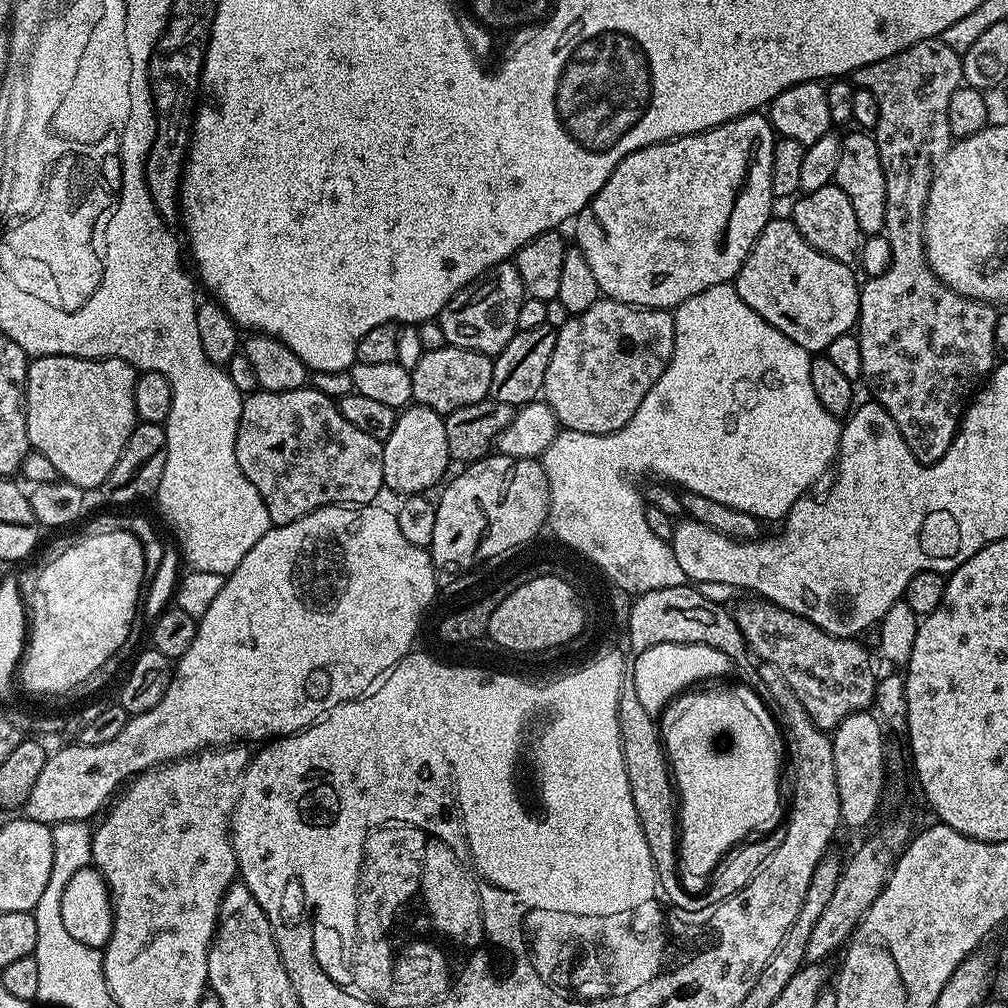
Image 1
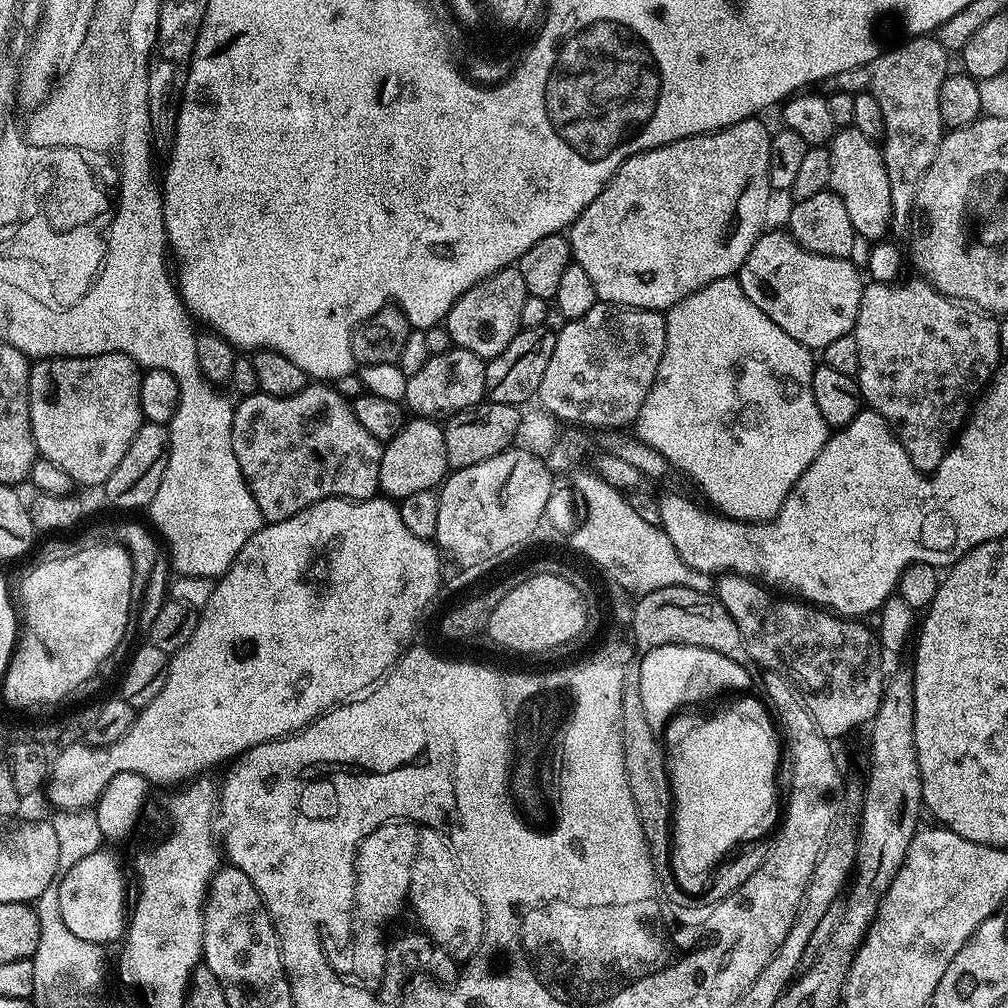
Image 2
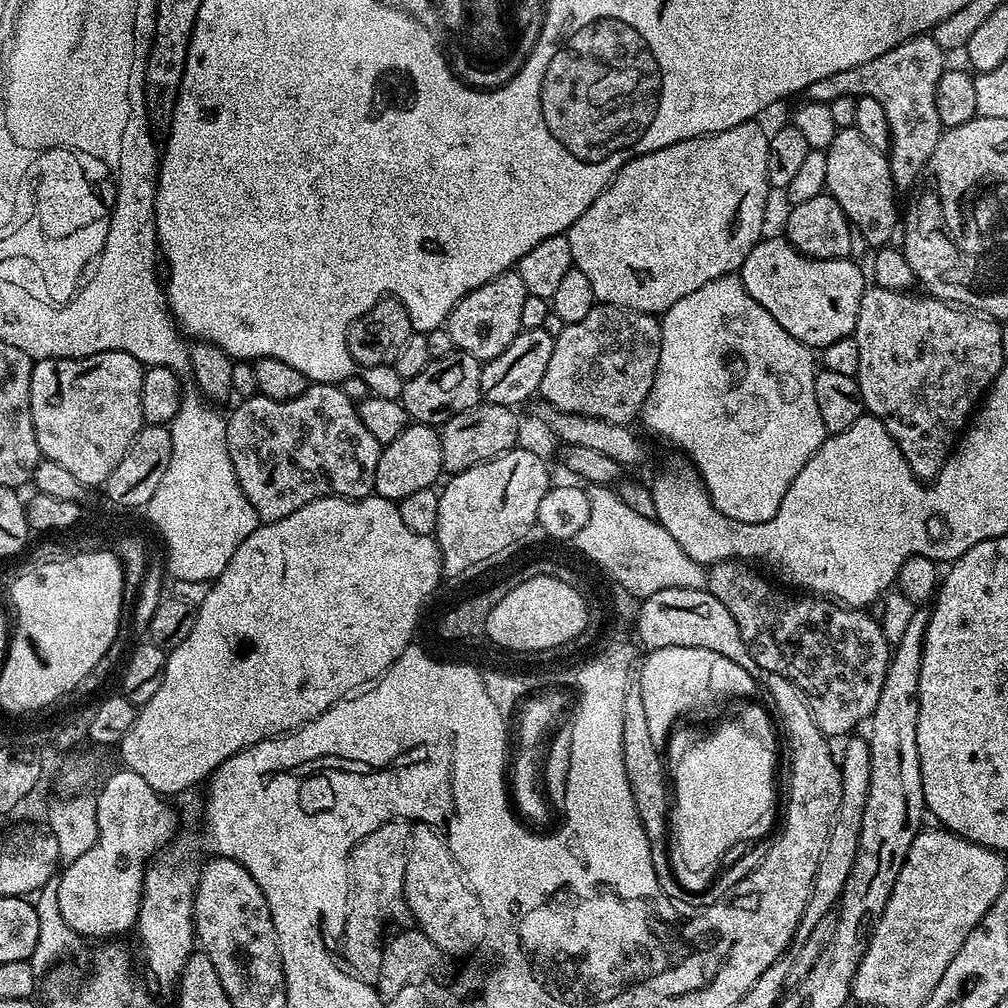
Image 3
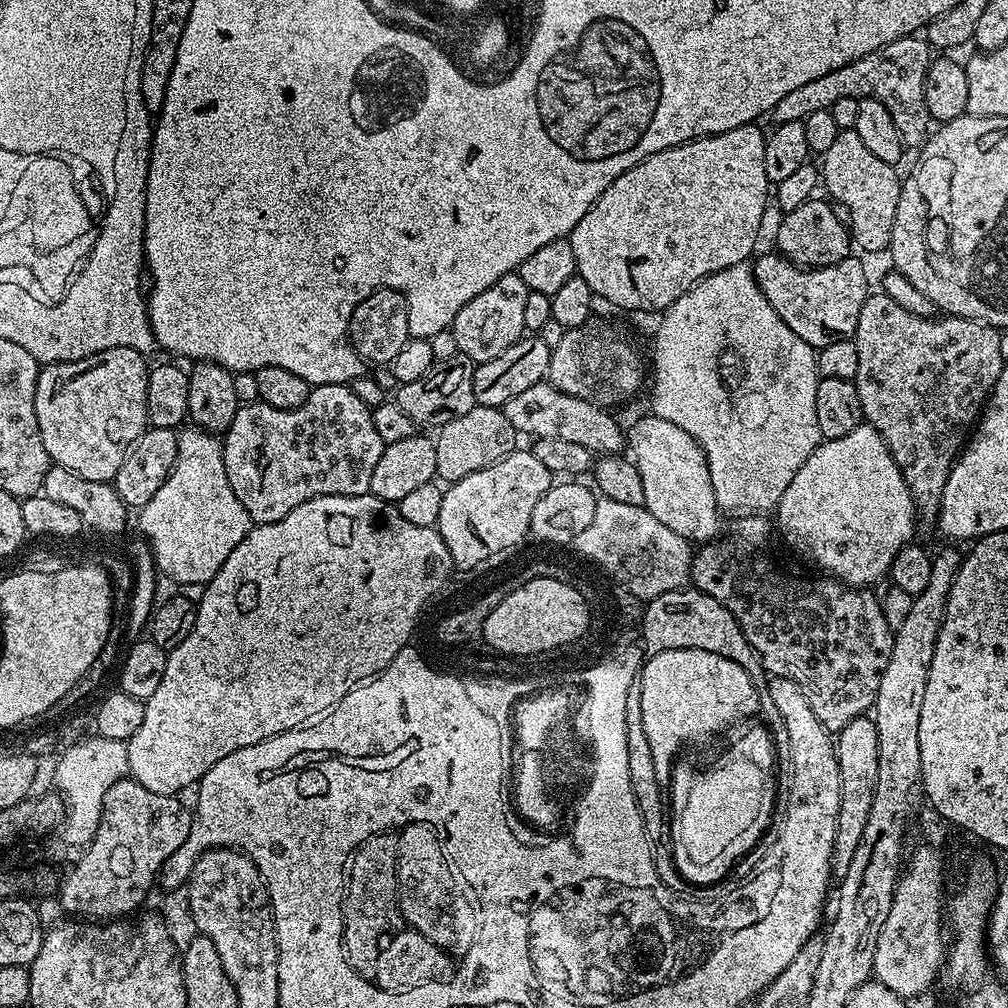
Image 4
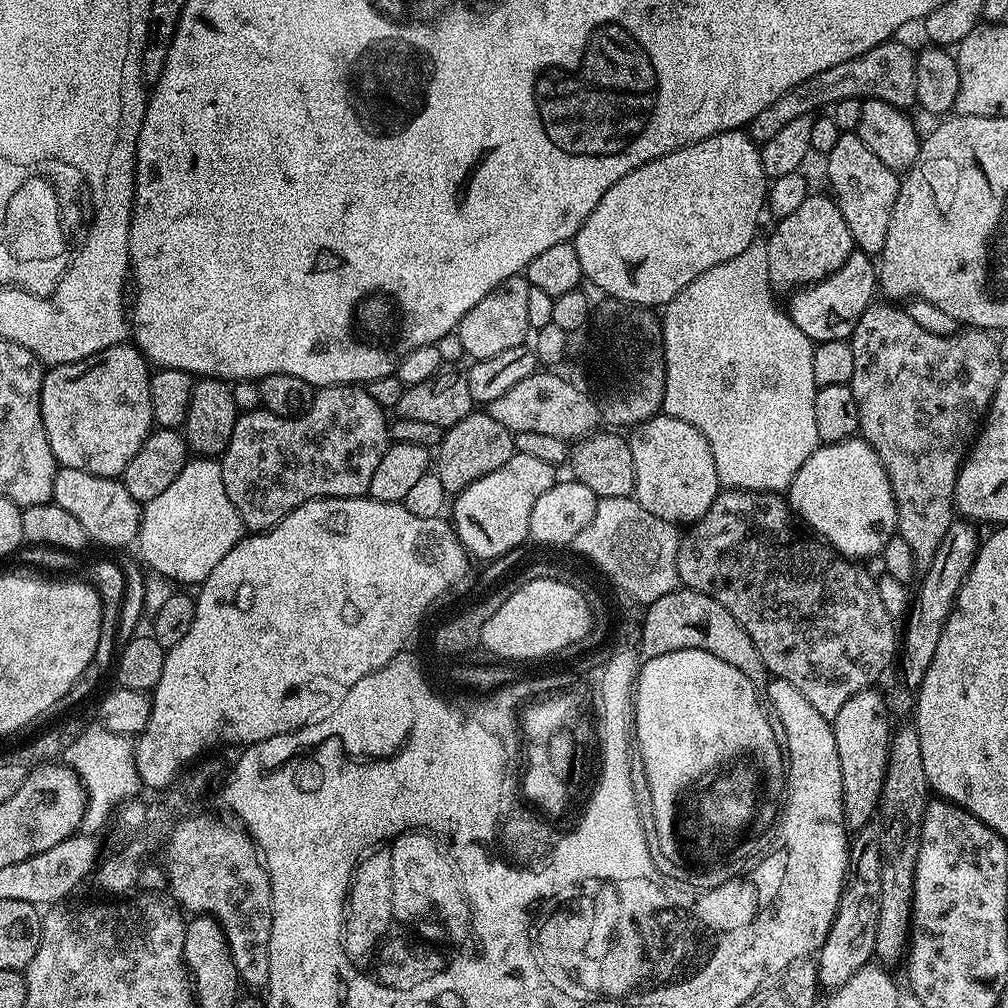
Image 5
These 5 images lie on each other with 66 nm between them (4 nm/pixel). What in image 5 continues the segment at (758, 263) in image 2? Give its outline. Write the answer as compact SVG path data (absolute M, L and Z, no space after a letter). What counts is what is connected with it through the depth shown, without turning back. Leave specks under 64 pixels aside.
M853 250L850 258L837 272L831 272L826 278L816 281L791 293L792 301L786 304L789 318L816 344L848 340L858 318L873 303L878 292L878 268L873 257L867 252Z

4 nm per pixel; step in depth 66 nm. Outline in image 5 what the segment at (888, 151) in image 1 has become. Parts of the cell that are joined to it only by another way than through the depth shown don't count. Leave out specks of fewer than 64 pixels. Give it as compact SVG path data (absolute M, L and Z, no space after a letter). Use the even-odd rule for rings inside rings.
M899 39L887 40L884 44L866 50L858 58L850 58L850 62L838 62L838 66L830 66L822 70L822 74L814 74L806 78L806 82L798 82L794 90L786 90L782 98L770 102L766 110L760 111L752 123L747 125L746 131L757 145L762 146L778 130L794 118L812 116L817 110L831 109L833 104L842 102L846 98L854 98L861 102L865 100L881 100L895 108L911 109L916 104L916 91L914 90L914 66L916 65L916 52L908 49L906 45L899 44ZM873 302L858 318L858 326L854 326L850 337L850 343L854 350L854 374L850 385L854 394L854 402L858 402L858 418L860 419L859 435L878 454L878 458L884 464L890 478L892 493L896 496L896 526L898 535L906 538L910 550L914 550L914 558L917 565L927 566L931 564L934 554L938 554L938 546L942 546L942 538L946 530L954 522L954 501L956 498L956 479L960 473L960 466L966 459L966 453L973 443L978 432L978 425L982 417L992 405L994 394L998 390L998 382L1006 371L1005 361L1000 358L1000 349L995 339L991 340L989 333L984 330L957 330L954 334L943 336L942 334L926 334L922 326L917 326L910 318L910 314L904 312L903 307L892 302Z

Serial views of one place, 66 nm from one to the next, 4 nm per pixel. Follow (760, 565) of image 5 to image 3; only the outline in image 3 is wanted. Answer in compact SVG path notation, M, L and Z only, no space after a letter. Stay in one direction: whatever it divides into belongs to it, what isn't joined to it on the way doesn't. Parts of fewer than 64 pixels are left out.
M739 560L711 565L706 572L706 591L734 614L734 622L742 630L742 642L746 642L761 673L782 674L782 678L794 682L804 693L810 714L824 736L844 738L855 733L859 729L856 727L863 720L865 723L878 706L878 694L882 694L882 682L886 682L888 673L890 645L879 619L873 613L871 616L871 611L844 607L828 598L813 598L808 594L787 596L752 568L755 567Z

